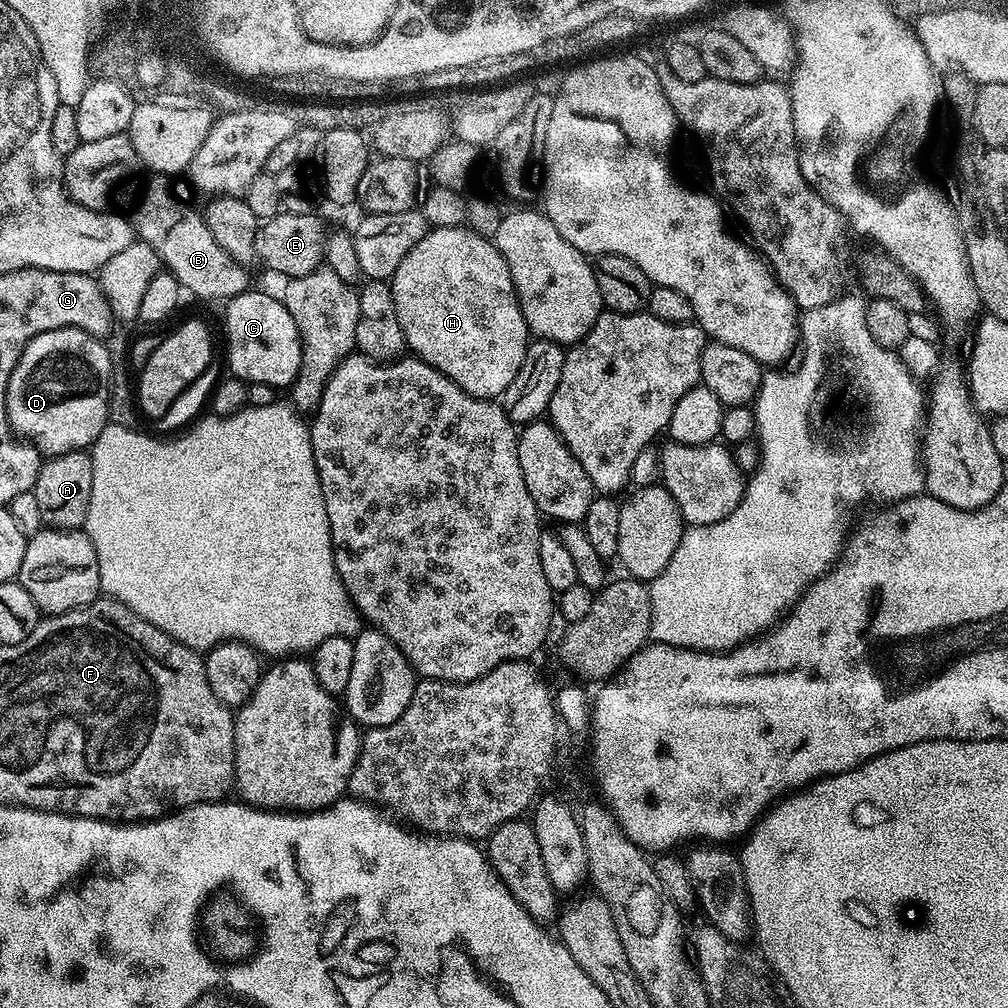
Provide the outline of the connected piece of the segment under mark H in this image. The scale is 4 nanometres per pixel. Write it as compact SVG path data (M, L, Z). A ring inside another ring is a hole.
M468 226L432 228L424 235L422 242L418 242L418 246L414 246L414 250L410 250L410 254L406 254L406 258L402 258L402 262L398 262L398 270L391 276L390 283L394 294L394 310L398 314L404 343L410 349L411 355L419 356L427 364L449 376L454 383L462 386L462 390L466 390L466 394L470 394L474 398L496 400L503 397L505 390L510 386L510 382L514 382L514 377L518 375L518 370L522 370L522 362L526 358L526 350L530 343L530 333L520 309L520 299L516 297L514 282L510 276L506 258L502 258L502 254L496 249L495 243L491 239L479 236Z

